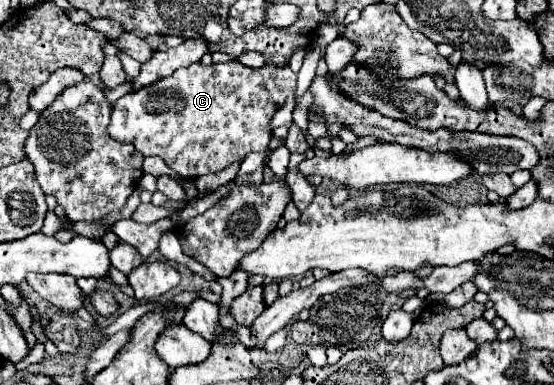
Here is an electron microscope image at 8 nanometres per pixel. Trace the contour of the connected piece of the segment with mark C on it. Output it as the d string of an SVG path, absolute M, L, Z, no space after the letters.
M200 62L192 64L192 66L186 66L182 70L176 70L172 76L168 78L162 78L142 90L136 90L136 92L130 92L126 96L122 96L114 106L112 106L112 120L110 120L110 126L108 126L108 134L118 140L118 142L128 142L132 144L138 152L142 152L144 156L160 156L166 166L170 166L178 178L184 178L184 180L192 180L192 178L198 178L198 176L204 176L204 174L210 174L210 172L220 172L224 170L228 164L232 164L234 160L240 160L244 158L246 154L250 152L262 152L268 148L268 142L272 140L272 134L270 134L270 118L274 116L274 112L284 104L284 100L294 92L296 88L296 74L288 68L288 66L272 66L272 64L266 64L262 68L248 68L240 62L228 62L228 64L210 64L210 66L204 66Z

